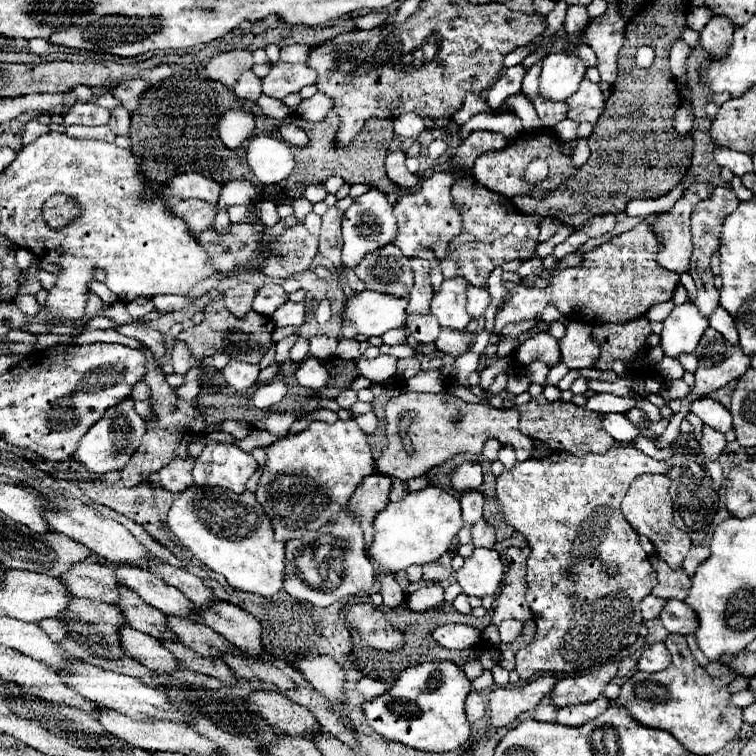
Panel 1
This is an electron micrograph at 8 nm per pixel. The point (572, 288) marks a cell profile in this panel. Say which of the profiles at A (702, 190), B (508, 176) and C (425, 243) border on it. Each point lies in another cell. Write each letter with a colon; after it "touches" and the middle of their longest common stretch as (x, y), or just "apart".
A: touches (659, 250)
B: apart
C: apart

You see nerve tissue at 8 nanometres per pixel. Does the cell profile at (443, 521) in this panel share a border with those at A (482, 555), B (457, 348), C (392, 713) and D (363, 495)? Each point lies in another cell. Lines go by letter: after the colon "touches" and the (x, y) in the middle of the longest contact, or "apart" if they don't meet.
A: apart
B: apart
C: apart
D: touches (373, 526)

